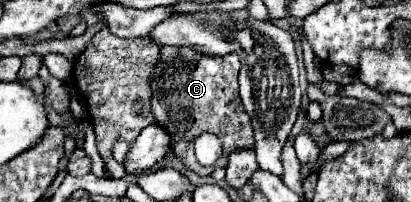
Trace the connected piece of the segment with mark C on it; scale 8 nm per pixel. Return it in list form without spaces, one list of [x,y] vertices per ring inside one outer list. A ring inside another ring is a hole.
[[[162,46],[160,58],[150,76],[152,88],[152,114],[156,124],[160,124],[170,134],[172,152],[180,158],[180,162],[196,172],[198,176],[208,176],[214,168],[204,168],[198,164],[194,152],[186,152],[182,148],[174,148],[178,142],[194,142],[200,134],[212,132],[224,144],[224,156],[218,164],[222,168],[228,166],[228,152],[232,148],[252,148],[254,150],[254,132],[250,116],[244,112],[238,96],[238,72],[240,58],[236,54],[226,56],[204,56],[192,52],[192,48],[184,46]]]

